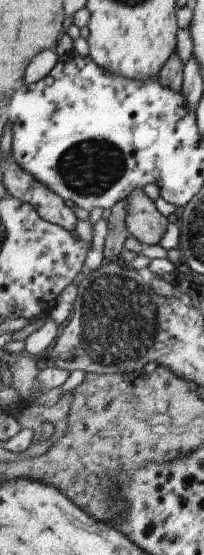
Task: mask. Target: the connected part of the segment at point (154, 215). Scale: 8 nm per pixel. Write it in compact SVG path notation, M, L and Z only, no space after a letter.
M142 186L128 194L126 202L126 232L144 246L156 246L166 232L168 218L164 218L154 202L146 198Z

